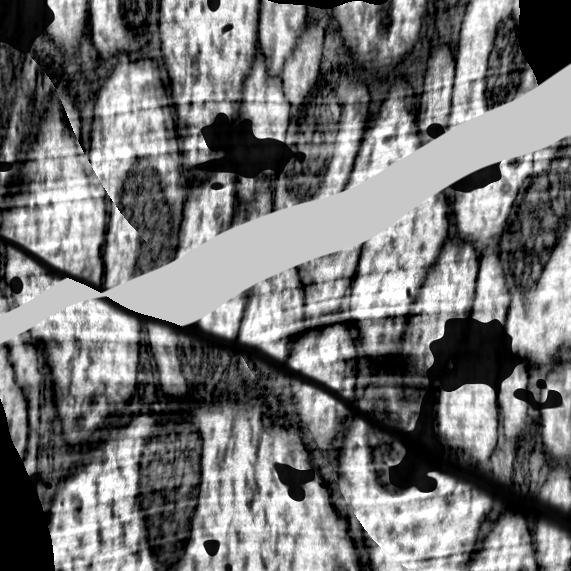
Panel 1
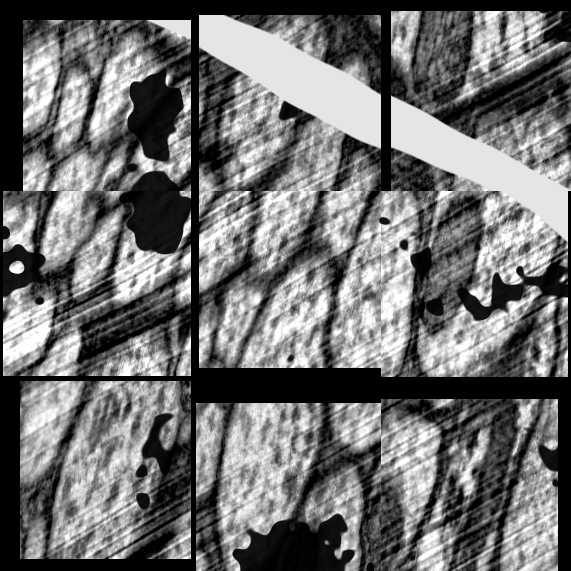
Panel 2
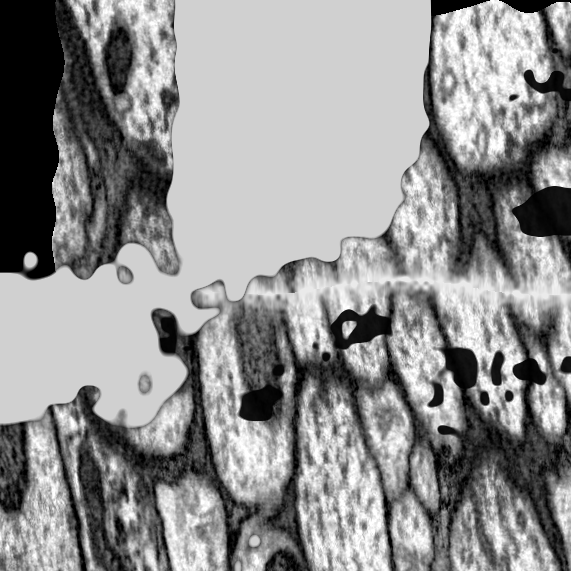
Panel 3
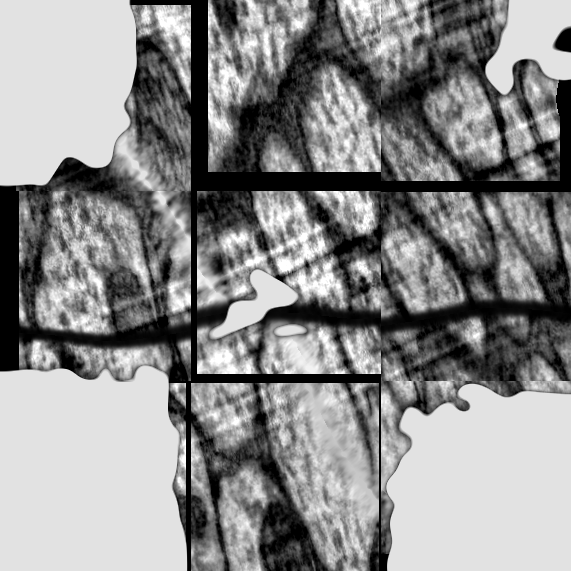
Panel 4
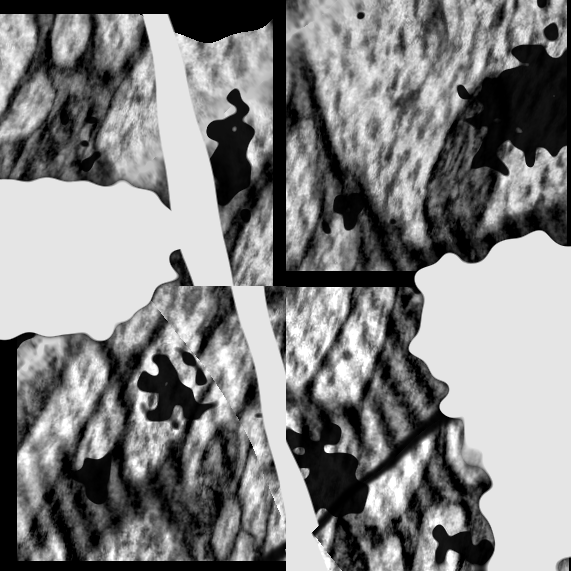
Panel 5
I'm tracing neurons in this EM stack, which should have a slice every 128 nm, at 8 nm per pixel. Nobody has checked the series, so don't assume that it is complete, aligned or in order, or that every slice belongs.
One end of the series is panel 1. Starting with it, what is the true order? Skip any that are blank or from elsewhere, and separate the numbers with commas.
1, 5, 3, 4, 2

